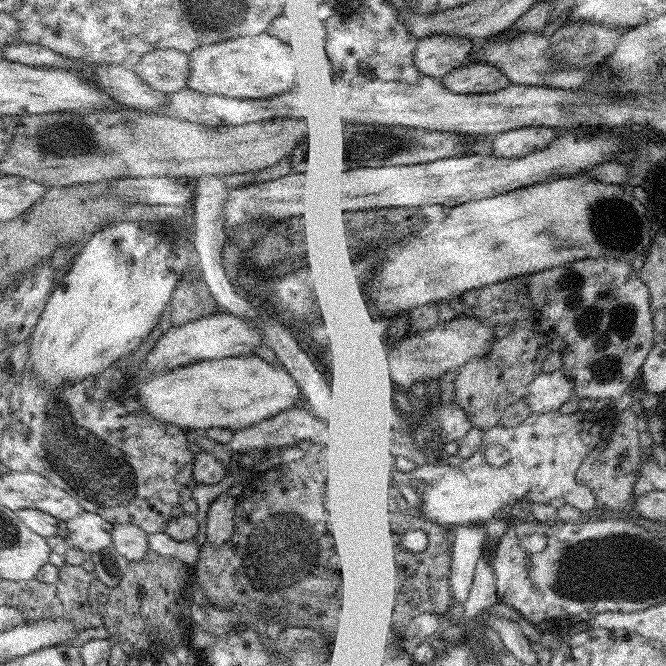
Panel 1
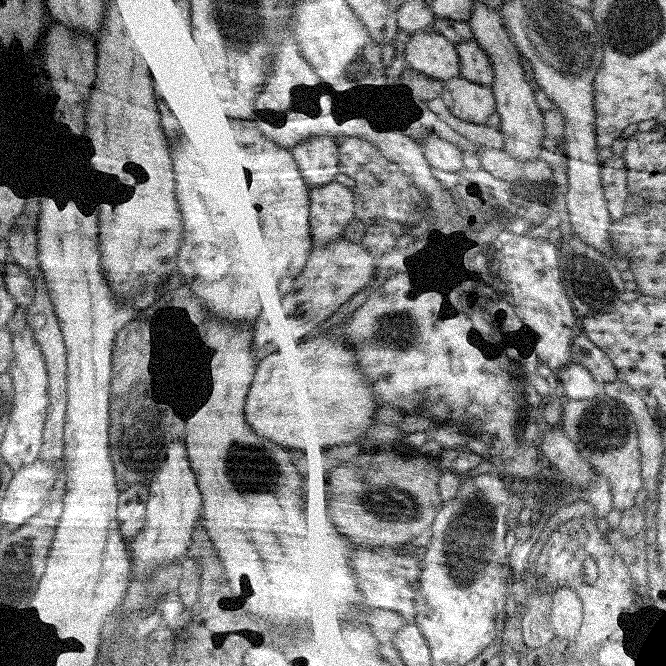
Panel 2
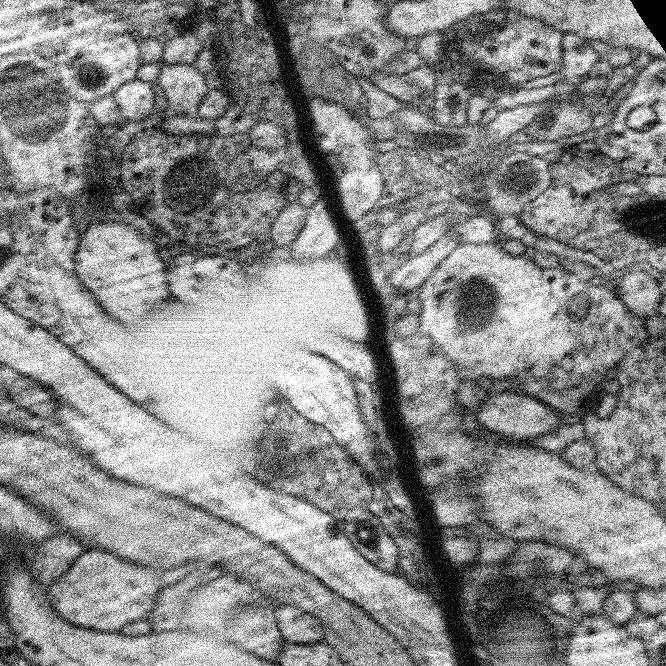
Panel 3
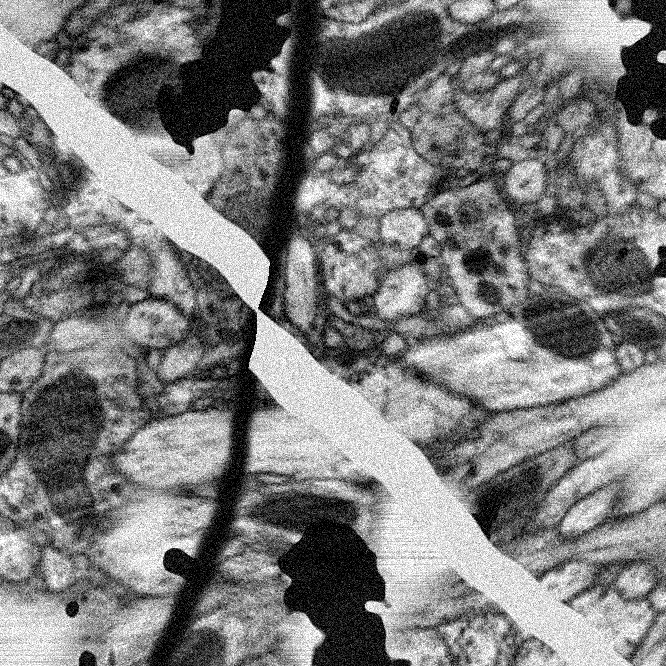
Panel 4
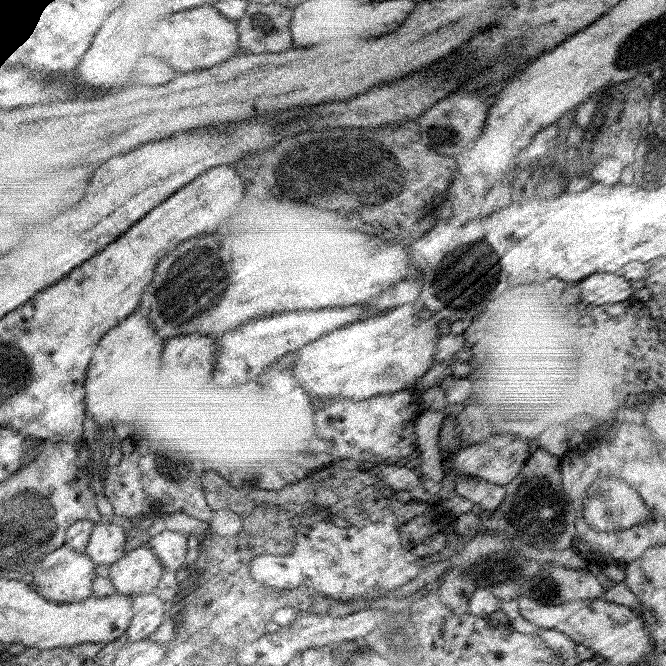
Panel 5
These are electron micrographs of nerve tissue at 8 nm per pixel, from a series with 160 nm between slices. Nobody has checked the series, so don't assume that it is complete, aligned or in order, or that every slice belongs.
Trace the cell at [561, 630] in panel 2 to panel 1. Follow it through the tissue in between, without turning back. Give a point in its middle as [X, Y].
[657, 504]

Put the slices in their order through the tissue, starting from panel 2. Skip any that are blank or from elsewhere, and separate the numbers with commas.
2, 5, 3, 1, 4

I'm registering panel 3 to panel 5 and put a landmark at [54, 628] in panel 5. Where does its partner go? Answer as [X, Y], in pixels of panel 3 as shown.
[99, 17]

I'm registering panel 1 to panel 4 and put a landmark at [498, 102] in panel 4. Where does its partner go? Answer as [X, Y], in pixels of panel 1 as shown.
[658, 468]

